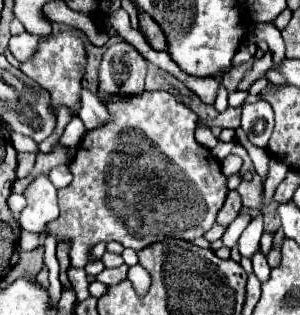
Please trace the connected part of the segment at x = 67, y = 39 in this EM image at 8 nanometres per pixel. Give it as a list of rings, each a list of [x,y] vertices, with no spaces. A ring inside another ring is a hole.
[[[60,32],[58,38],[48,36],[46,40],[42,40],[38,52],[20,66],[20,70],[26,72],[26,76],[36,80],[42,88],[50,92],[54,108],[66,104],[74,110],[74,114],[78,110],[78,96],[80,96],[80,82],[84,76],[84,68],[86,68],[86,52],[82,48],[82,40],[72,32]]]

